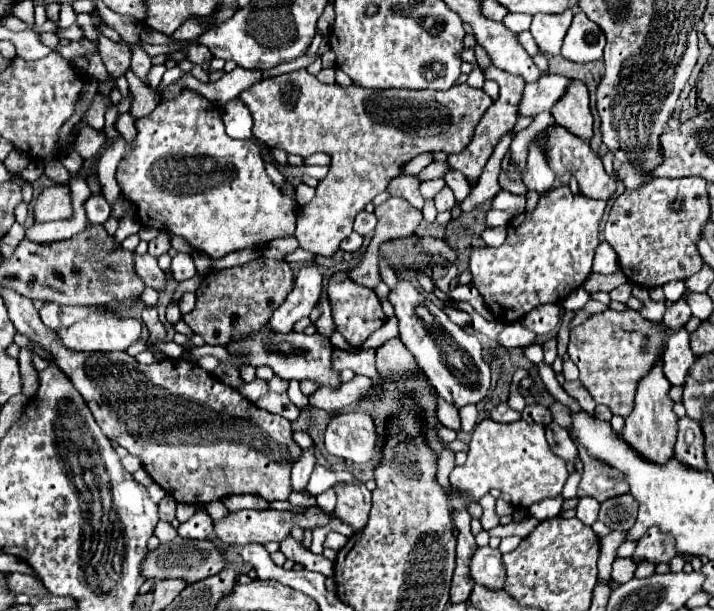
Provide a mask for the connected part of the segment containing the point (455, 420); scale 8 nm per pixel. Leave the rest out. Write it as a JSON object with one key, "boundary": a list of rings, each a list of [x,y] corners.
{"boundary":[[[439,399],[437,417],[439,417],[439,421],[441,421],[443,427],[453,429],[453,431],[459,431],[459,409],[453,407],[451,403],[445,403],[443,399]]]}

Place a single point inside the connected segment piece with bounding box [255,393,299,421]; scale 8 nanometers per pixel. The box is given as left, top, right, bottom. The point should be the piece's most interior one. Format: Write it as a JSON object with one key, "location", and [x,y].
{"location":[279,403]}

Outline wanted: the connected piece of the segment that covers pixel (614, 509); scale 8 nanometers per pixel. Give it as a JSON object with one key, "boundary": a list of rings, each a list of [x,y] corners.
{"boundary":[[[629,493],[601,503],[599,521],[603,521],[607,527],[615,531],[629,531],[635,519],[637,519],[637,501]]]}

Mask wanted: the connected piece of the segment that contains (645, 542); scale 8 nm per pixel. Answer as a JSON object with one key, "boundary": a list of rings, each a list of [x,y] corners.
{"boundary":[[[653,527],[637,541],[637,547],[635,547],[635,553],[631,555],[631,559],[635,563],[649,561],[653,565],[659,565],[659,563],[669,563],[677,555],[679,555],[679,551],[677,551],[673,539],[669,539],[669,535],[657,531],[657,527]]]}

